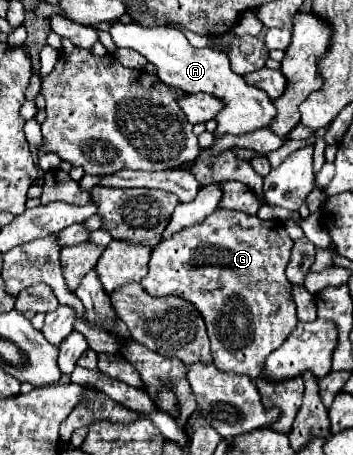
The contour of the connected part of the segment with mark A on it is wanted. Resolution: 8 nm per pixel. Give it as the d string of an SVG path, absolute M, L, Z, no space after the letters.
M115 20L109 28L109 34L119 48L131 48L143 54L157 68L157 76L165 84L175 86L188 94L206 92L221 98L225 102L225 108L215 118L219 124L217 134L243 134L243 132L263 128L273 120L275 108L271 98L259 88L249 86L243 80L243 76L237 76L229 68L229 58L225 56L225 52L213 48L201 48L201 50L193 48L185 38L185 34L171 26L145 28L139 24L123 24Z

